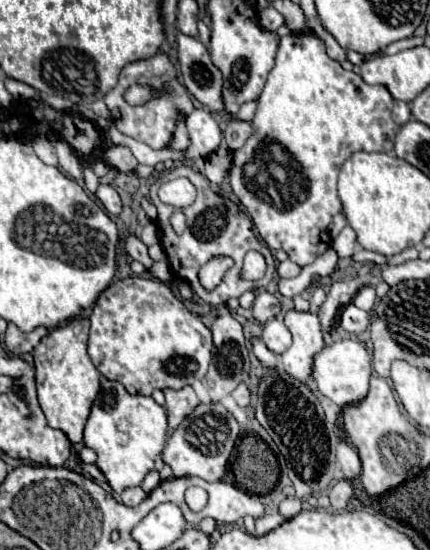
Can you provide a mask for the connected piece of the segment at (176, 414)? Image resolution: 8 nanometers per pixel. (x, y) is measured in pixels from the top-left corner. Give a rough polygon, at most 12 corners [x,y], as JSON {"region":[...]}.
{"region":[[191,387],[163,391],[167,399],[167,435],[199,405]]}

